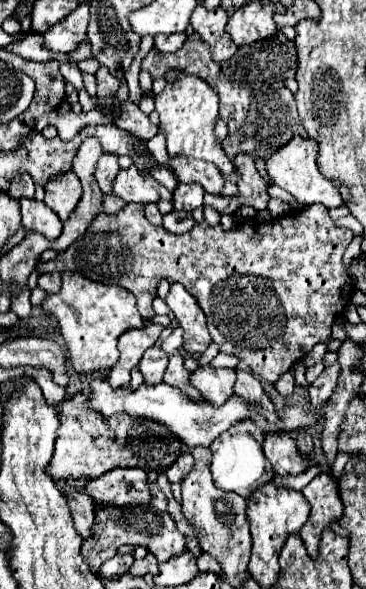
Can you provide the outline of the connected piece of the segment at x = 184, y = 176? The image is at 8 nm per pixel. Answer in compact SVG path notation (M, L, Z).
M173 158L171 166L181 182L197 182L205 188L205 192L221 196L225 178L209 162L183 162L183 158Z

